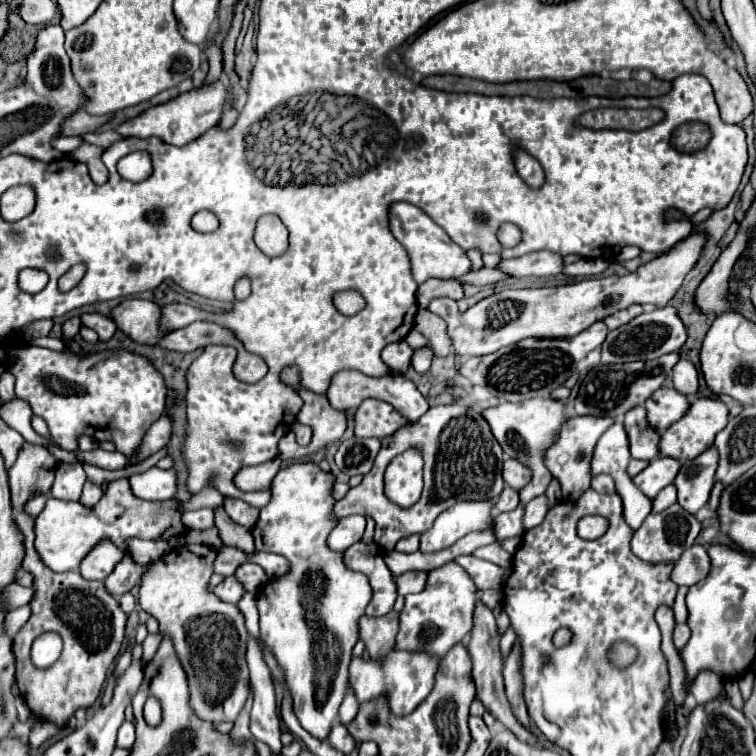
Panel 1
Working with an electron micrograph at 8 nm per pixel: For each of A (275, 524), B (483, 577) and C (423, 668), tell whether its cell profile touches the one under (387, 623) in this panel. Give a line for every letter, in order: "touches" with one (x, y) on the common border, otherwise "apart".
A: touches (359, 627)
B: apart
C: touches (383, 656)

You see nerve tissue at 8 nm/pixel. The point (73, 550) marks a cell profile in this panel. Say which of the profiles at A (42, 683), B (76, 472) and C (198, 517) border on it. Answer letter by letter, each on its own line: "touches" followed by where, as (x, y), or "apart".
A: touches (42, 559)
B: touches (63, 499)
C: touches (183, 521)

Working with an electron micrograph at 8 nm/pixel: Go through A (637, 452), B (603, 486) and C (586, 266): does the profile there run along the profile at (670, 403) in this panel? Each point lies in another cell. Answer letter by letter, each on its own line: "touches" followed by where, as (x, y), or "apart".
A: touches (647, 420)
B: apart
C: apart

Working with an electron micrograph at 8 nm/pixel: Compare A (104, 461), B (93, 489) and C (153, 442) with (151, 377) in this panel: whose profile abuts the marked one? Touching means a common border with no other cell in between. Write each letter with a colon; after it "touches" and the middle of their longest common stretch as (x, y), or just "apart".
A: touches (123, 454)
B: apart
C: touches (144, 435)

